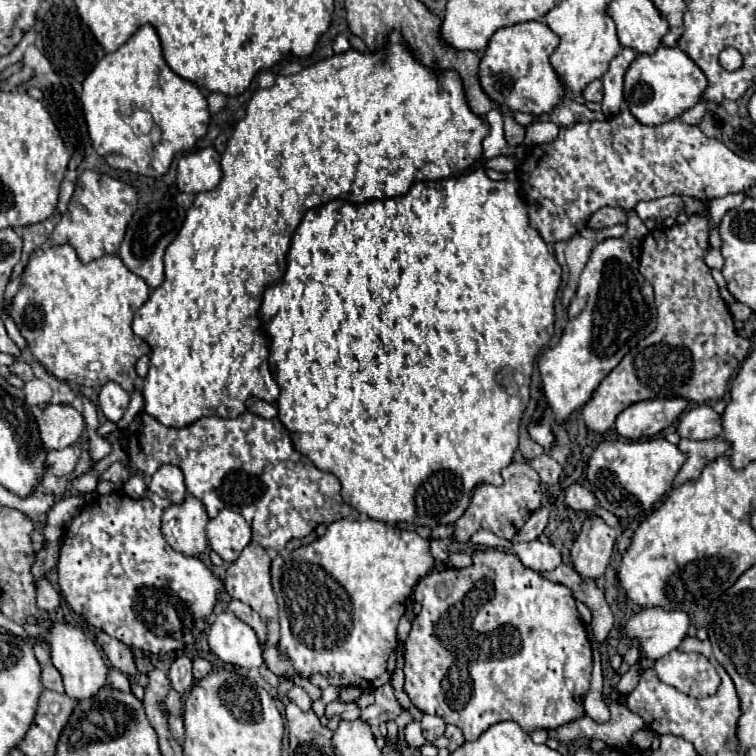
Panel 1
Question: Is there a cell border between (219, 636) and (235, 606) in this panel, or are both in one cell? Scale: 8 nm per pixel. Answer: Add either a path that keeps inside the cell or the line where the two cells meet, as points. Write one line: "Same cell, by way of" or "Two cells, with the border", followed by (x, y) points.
Two cells, with the border (227, 610), (232, 611), (236, 617), (243, 619), (250, 625), (256, 632), (261, 646), (264, 647)

